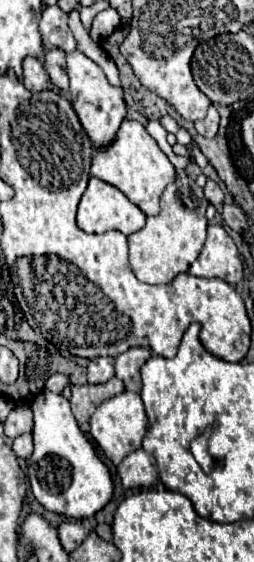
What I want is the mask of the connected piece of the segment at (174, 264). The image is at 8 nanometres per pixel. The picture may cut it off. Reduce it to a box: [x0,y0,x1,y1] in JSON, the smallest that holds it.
[129,177,209,285]

